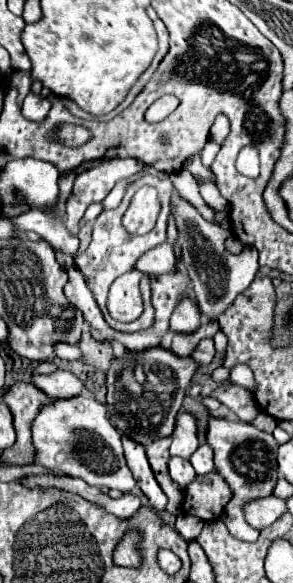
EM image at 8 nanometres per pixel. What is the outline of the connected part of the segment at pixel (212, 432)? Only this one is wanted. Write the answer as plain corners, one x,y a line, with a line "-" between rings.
209,420
209,430
207,430
207,444
215,450
215,470
225,478
225,482
231,486
233,496
223,508
221,520
225,522
229,534
233,538
239,538
243,542
255,542
259,536
259,530
251,528
241,512
243,502
253,500
253,498
263,498
269,496
275,480
277,480
277,444
275,438
257,430
255,426
241,424
241,422
229,422
229,420

